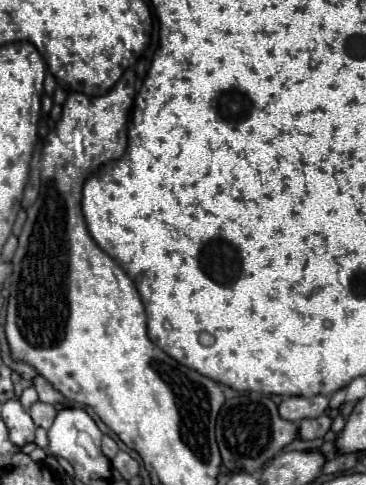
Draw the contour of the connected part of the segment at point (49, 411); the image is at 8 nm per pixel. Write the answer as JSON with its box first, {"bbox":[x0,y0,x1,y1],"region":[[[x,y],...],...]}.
{"bbox":[30,402,58,428],"region":[[[36,402],[30,406],[30,416],[34,420],[36,426],[42,426],[42,428],[50,428],[54,418],[56,418],[58,410],[52,406],[52,404],[44,404],[44,402]]]}

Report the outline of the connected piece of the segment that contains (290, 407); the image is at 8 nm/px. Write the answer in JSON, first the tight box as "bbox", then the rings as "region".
{"bbox":[278,396,330,422],"region":[[[290,396],[280,402],[278,410],[284,420],[300,422],[304,418],[316,418],[316,416],[324,414],[324,410],[328,408],[328,400],[330,400],[328,396],[312,396],[312,398]]]}

